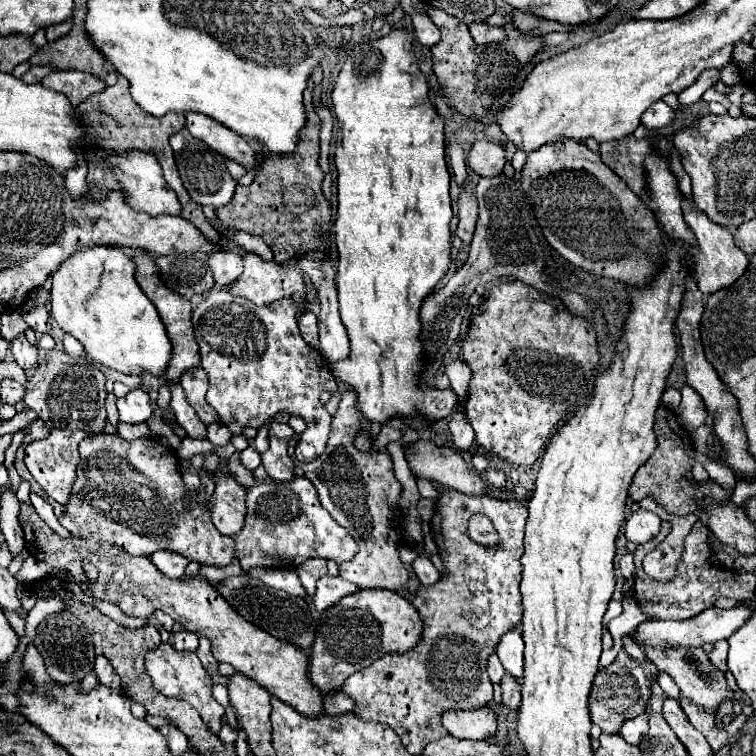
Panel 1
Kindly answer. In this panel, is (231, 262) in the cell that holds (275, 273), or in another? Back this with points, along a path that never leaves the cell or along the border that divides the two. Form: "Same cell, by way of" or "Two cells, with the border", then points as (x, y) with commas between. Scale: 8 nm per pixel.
Two cells, with the border (228, 289), (243, 273), (244, 264), (242, 257)

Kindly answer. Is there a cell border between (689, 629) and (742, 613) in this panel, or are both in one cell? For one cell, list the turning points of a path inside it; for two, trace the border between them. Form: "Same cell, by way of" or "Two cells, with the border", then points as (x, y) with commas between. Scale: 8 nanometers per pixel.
Same cell, by way of (715, 626)

